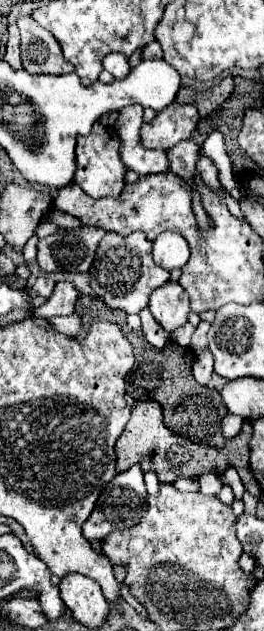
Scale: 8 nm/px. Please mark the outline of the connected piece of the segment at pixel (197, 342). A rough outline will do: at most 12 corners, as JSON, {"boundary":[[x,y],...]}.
{"boundary":[[204,321],[192,335],[192,349],[202,351],[208,347],[206,339],[210,323]]}

